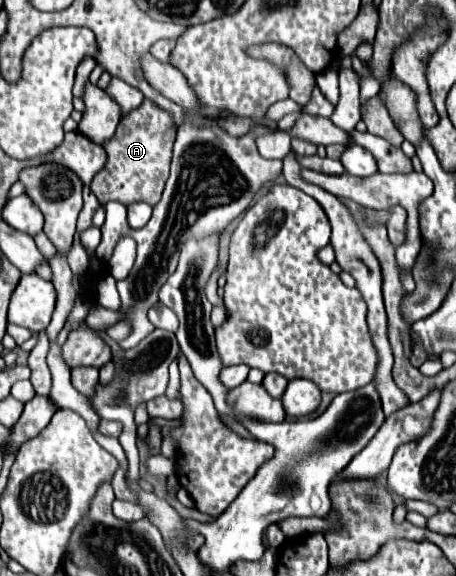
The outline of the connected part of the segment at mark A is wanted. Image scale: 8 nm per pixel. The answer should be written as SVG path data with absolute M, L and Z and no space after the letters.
M143 99L137 109L129 111L121 119L115 135L103 141L103 149L107 151L107 163L91 181L91 191L95 193L99 203L149 203L151 207L159 203L165 181L169 177L175 135L177 127L173 115L165 113L161 107L155 107L151 99Z

